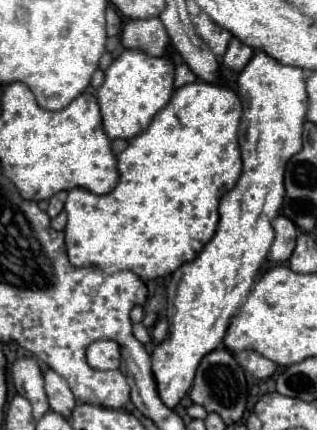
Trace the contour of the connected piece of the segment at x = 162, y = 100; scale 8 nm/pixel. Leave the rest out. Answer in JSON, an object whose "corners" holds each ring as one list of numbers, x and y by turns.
{"corners":[[124,50,106,70,104,84,98,90,104,132,108,138,130,140,144,132,156,112,160,112,174,92,174,60,170,56,148,56,142,50]]}

